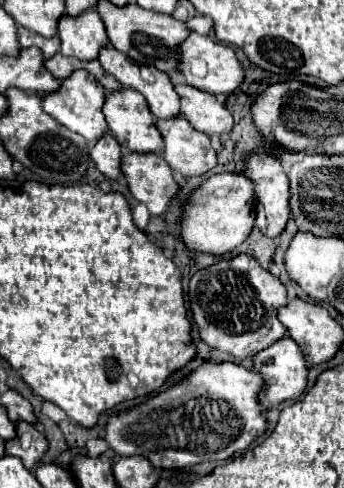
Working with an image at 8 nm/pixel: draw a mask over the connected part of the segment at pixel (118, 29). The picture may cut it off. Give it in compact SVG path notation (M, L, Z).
M97 3L97 11L107 27L107 35L111 45L131 57L137 63L153 65L159 71L165 71L167 75L179 73L179 45L185 41L185 35L189 35L189 29L183 21L173 19L171 15L157 15L155 11L145 11L131 3L129 7L113 7L113 3Z

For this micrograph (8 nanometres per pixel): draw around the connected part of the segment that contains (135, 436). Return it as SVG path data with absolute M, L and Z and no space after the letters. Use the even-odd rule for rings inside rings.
M207 361L197 371L189 373L183 383L147 399L141 405L135 405L133 409L109 417L105 441L117 455L143 455L153 463L153 467L159 469L181 469L203 461L227 461L233 453L247 449L267 429L267 415L259 403L259 393L263 387L265 381L255 369L245 369L233 361Z

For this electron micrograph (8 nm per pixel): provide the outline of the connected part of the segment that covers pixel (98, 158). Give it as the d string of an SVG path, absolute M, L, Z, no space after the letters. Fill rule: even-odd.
M103 135L101 141L91 145L91 159L95 161L97 169L107 179L117 179L121 175L121 145L113 135Z

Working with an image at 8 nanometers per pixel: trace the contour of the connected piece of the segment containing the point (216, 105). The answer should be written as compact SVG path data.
M177 85L175 91L181 97L181 115L197 131L221 137L233 129L231 113L215 95L189 85Z

